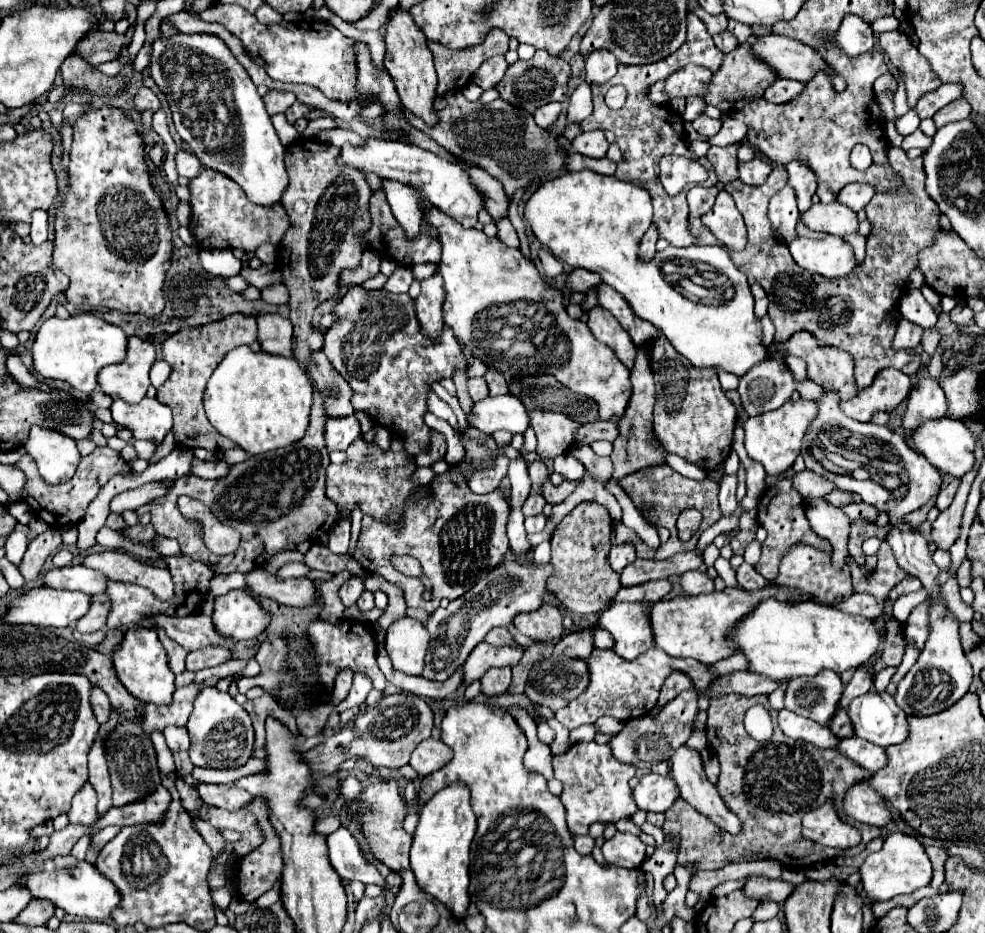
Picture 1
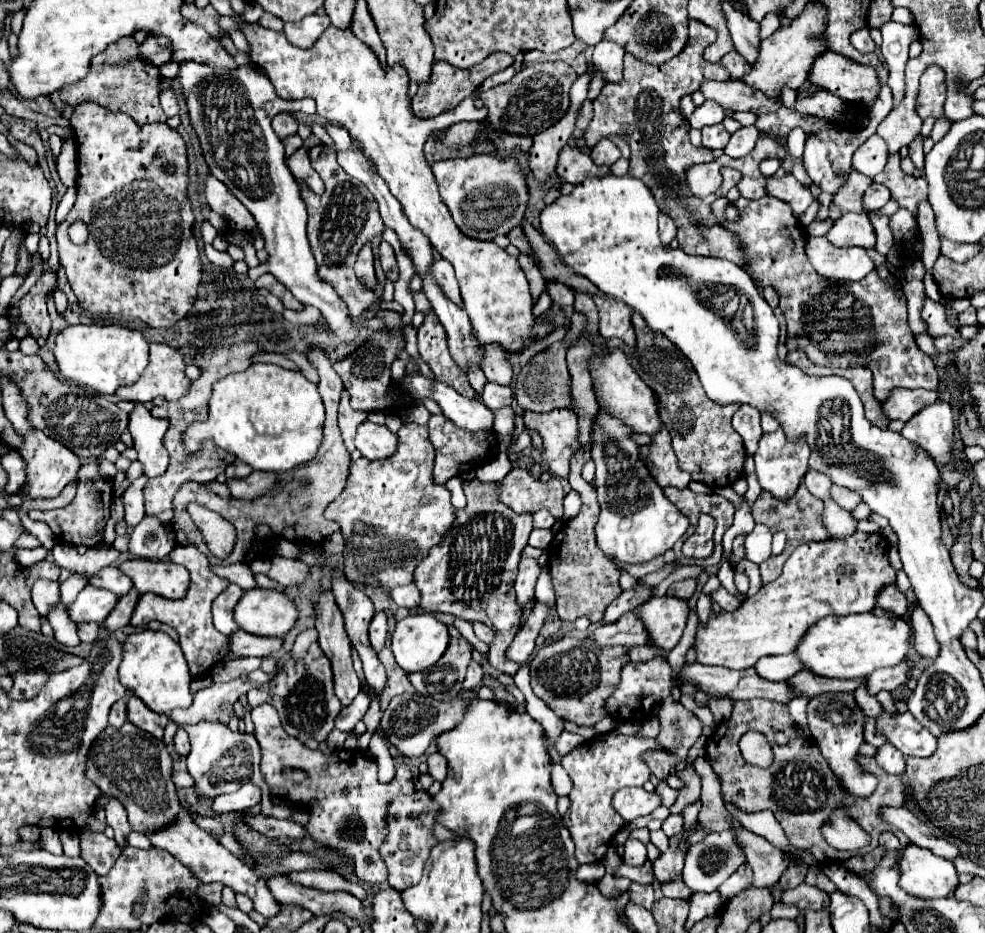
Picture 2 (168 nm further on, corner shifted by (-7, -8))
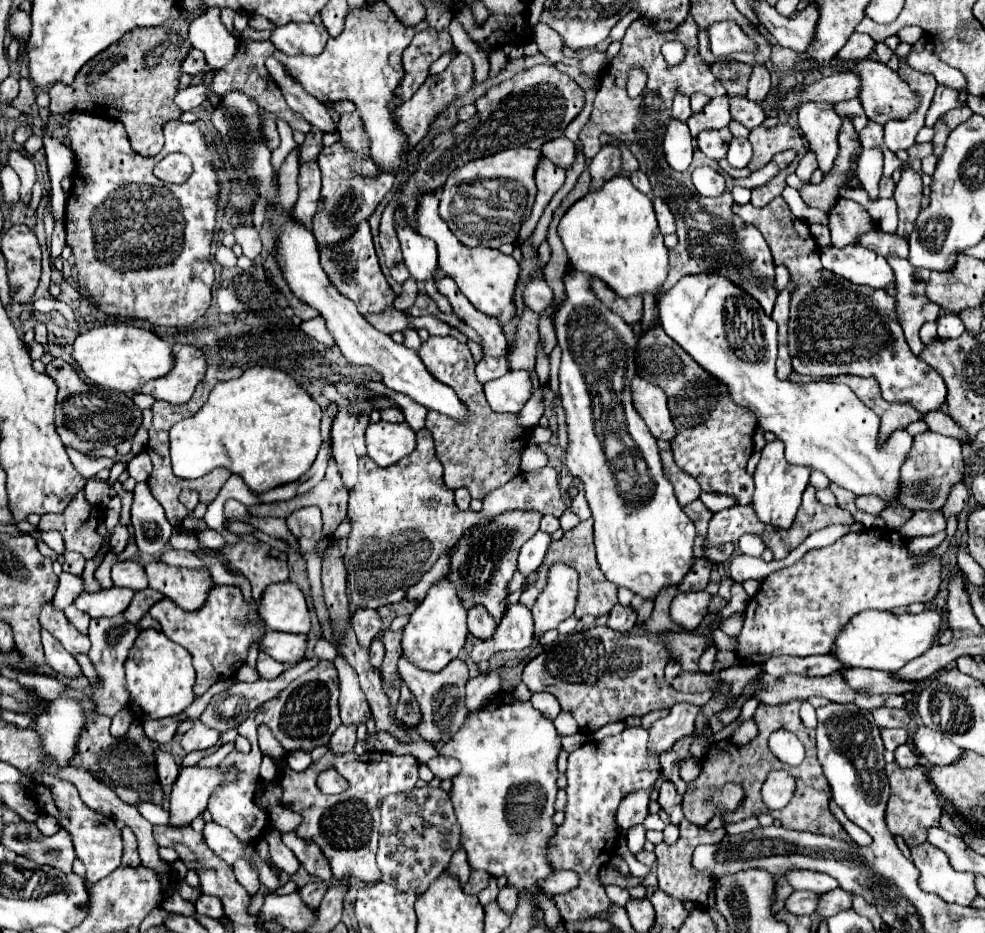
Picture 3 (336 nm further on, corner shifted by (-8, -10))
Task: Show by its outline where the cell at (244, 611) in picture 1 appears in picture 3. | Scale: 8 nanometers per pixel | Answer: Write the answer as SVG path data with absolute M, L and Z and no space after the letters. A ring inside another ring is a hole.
M292 582L270 584L258 602L258 616L268 630L306 634L310 614L300 588Z

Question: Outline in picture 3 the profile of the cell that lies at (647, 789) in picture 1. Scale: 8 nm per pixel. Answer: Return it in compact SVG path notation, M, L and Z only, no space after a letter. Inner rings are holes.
M636 790L624 796L616 812L616 822L620 830L628 830L636 824L642 824L644 818L648 816L648 802L650 802L650 790Z

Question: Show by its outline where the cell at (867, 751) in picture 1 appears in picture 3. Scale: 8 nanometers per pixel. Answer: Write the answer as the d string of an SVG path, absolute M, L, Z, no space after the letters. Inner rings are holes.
M910 742L898 746L896 752L894 752L894 756L896 756L896 764L898 764L900 768L912 768L912 766L918 764L918 754L916 754L916 750L912 748Z

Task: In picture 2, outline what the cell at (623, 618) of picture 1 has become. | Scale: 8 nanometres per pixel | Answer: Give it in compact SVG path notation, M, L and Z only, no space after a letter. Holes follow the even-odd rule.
M663 596L645 602L645 606L635 608L635 612L643 618L643 624L651 634L651 644L669 652L677 646L685 630L689 602L675 596Z

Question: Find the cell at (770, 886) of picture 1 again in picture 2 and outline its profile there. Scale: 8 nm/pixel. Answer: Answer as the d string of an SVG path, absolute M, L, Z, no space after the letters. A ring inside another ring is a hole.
M801 884L793 890L787 890L783 892L783 902L791 902L795 906L799 906L801 910L821 910L821 908L827 908L829 906L829 894L815 888L815 886L809 886L809 884Z

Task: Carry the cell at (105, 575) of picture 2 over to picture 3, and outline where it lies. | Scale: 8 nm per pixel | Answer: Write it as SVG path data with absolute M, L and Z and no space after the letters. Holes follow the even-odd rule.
M124 560L112 566L112 582L118 588L130 588L134 592L148 588L144 568L138 560Z

